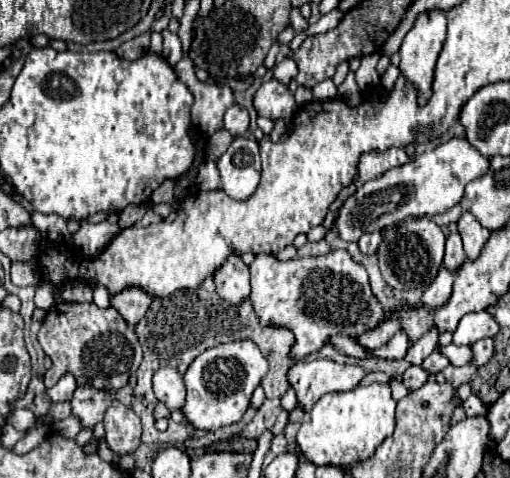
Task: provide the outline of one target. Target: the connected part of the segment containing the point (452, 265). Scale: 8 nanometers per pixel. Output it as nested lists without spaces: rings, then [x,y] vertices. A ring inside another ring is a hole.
[[[452,231],[446,239],[446,255],[444,255],[444,267],[450,273],[456,273],[460,269],[460,265],[464,265],[466,261],[466,253],[462,249],[462,239],[458,235],[458,231]]]

